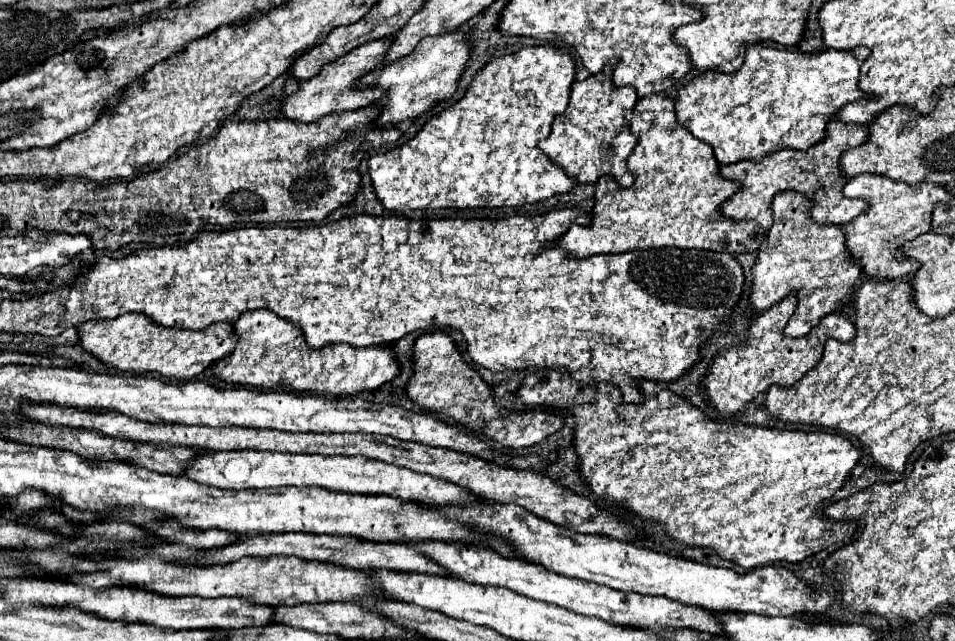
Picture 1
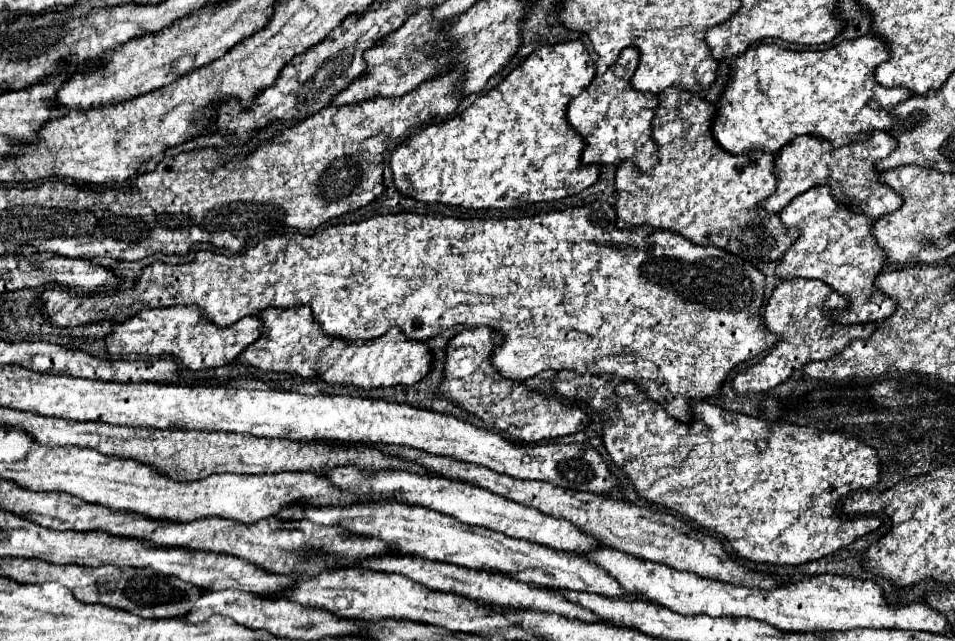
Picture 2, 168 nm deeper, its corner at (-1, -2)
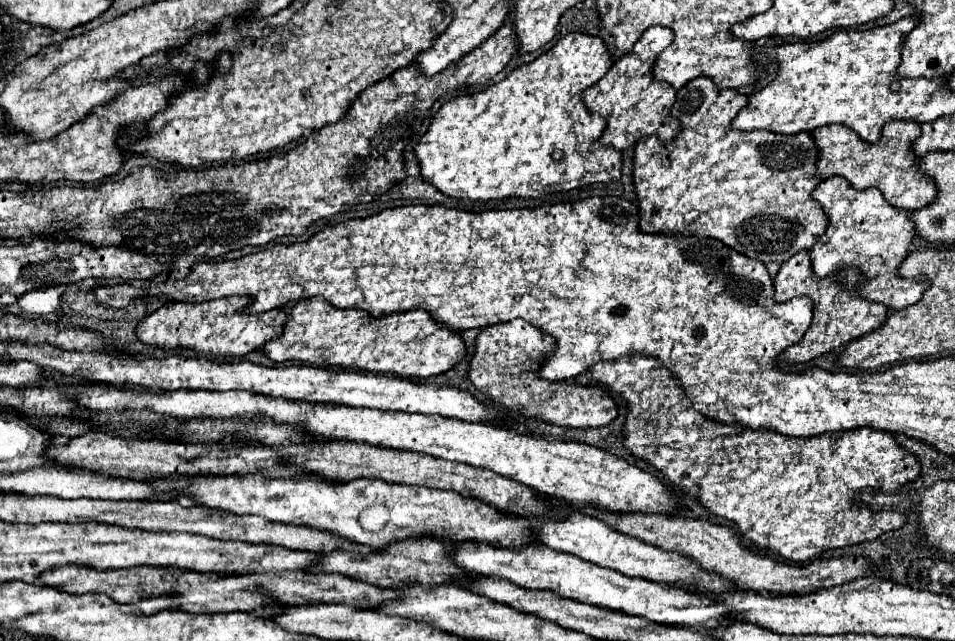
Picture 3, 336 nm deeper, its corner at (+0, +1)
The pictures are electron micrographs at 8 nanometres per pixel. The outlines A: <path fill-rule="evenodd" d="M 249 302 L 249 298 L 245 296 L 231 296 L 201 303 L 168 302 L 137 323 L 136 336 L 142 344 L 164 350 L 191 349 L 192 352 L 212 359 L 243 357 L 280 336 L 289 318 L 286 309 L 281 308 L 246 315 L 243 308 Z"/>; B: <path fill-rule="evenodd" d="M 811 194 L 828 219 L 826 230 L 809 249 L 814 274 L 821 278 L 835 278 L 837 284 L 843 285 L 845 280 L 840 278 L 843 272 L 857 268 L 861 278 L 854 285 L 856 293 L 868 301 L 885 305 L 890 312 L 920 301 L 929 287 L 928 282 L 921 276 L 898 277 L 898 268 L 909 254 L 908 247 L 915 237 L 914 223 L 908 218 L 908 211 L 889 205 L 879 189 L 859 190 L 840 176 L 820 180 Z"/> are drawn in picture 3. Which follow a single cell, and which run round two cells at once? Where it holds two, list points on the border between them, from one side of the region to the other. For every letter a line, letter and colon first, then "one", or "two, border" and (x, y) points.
A: one
B: one

